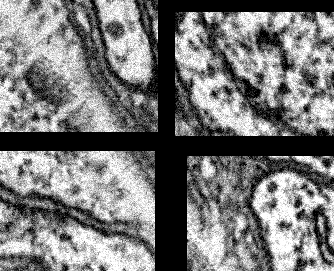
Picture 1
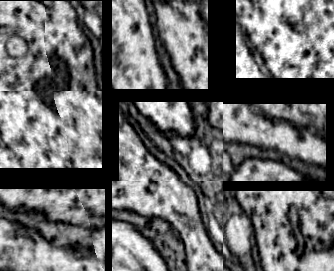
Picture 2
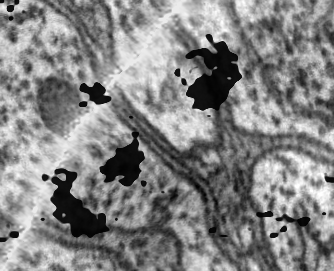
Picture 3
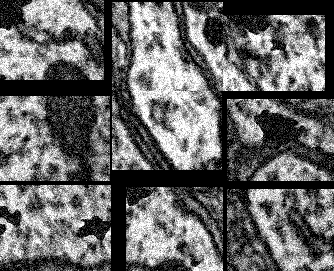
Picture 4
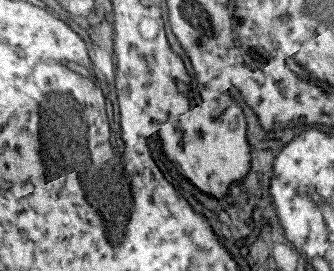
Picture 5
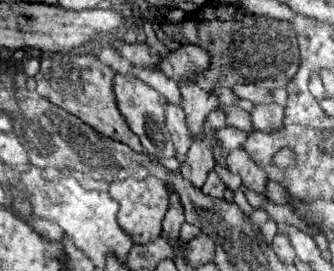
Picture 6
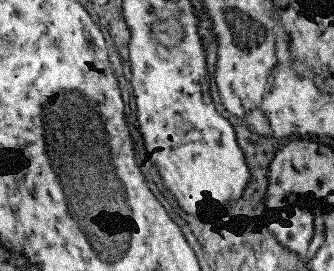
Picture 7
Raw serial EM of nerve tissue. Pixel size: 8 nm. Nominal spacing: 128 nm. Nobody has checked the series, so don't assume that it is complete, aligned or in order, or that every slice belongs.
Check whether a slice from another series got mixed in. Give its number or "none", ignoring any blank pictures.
6

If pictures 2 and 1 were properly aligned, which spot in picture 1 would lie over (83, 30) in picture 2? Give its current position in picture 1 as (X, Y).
(75, 30)

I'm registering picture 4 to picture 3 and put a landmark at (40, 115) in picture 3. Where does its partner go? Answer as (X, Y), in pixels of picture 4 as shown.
(46, 105)

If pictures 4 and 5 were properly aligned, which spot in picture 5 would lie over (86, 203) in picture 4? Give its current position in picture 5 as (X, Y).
(100, 191)

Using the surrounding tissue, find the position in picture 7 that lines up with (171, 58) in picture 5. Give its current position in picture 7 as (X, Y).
(187, 53)

